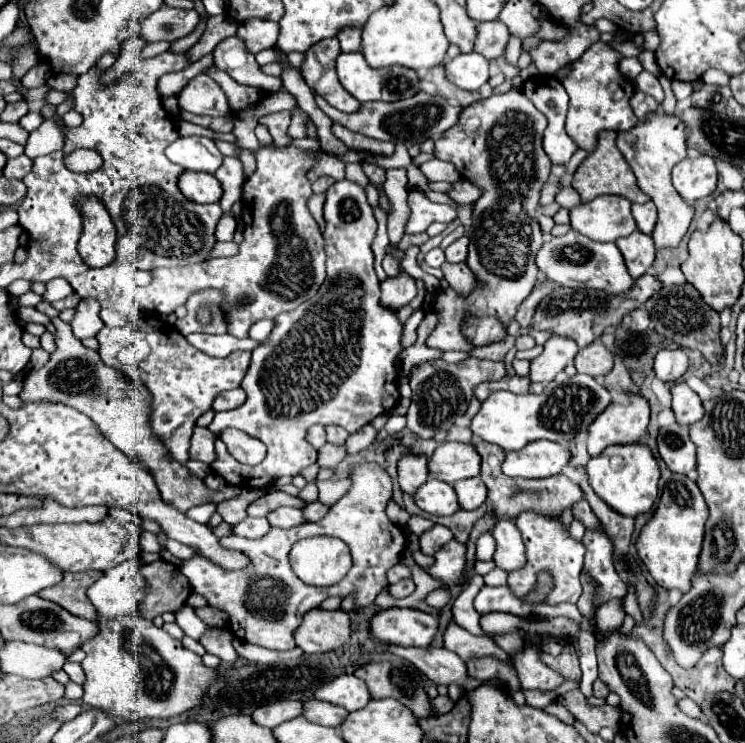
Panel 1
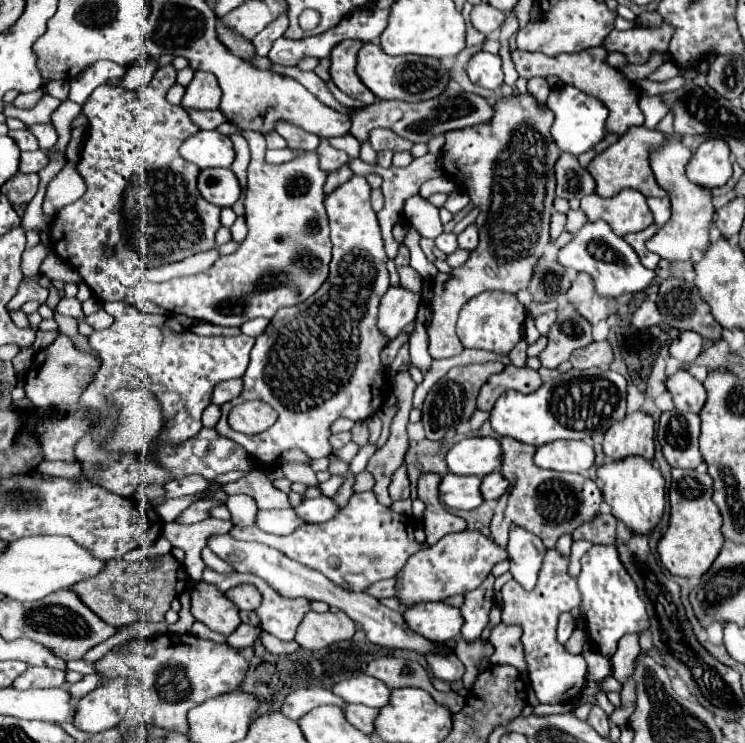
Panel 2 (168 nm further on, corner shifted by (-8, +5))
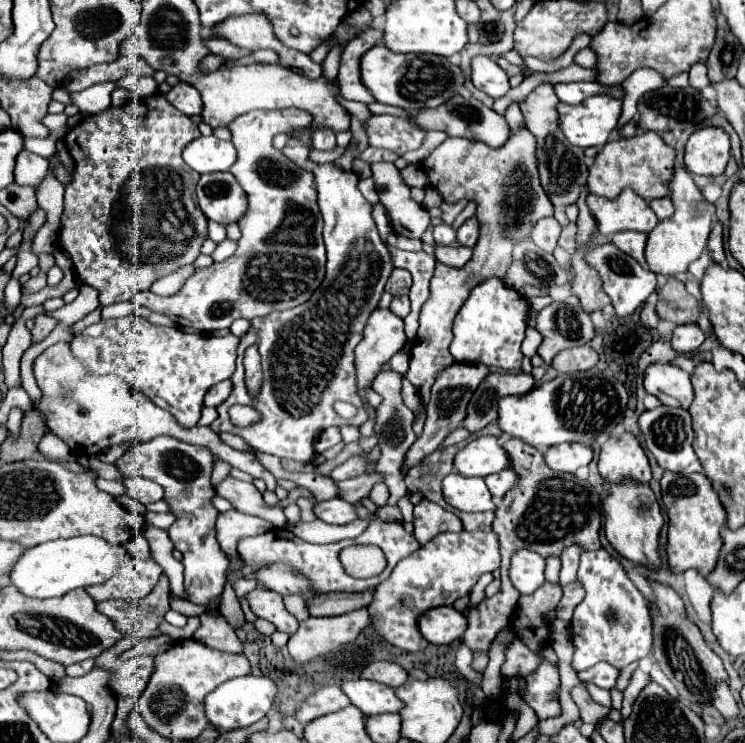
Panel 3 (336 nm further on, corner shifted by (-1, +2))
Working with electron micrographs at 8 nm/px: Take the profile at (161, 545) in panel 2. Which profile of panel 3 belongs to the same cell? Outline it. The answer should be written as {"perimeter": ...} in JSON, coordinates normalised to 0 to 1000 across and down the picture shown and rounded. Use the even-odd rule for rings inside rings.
{"perimeter":[[[173,751],[144,786],[114,791],[128,810],[141,808],[192,808],[213,783],[219,767],[205,754]]]}

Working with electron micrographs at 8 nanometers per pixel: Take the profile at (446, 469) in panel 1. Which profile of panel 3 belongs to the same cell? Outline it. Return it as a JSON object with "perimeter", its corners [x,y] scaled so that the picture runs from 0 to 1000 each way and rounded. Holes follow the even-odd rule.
{"perimeter":[[[664,587],[638,590],[611,614],[611,630],[621,641],[651,643],[686,627],[689,627],[686,614]]]}

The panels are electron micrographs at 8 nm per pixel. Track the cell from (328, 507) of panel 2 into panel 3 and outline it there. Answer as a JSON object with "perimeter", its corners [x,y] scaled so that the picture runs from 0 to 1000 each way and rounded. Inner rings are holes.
{"perimeter":[[[447,670],[439,676],[426,676],[423,694],[442,705],[468,705],[479,697],[479,686],[477,686],[477,678],[463,676],[458,670]]]}

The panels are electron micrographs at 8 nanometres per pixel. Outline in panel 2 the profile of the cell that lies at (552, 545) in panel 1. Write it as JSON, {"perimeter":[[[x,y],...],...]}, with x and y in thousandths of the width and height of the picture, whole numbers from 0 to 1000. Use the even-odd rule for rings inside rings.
{"perimeter":[[[736,739],[722,785],[714,795],[706,795],[701,787],[695,787],[690,779],[682,782],[674,795],[674,836],[690,838],[701,844],[701,868],[703,868],[703,884],[709,892],[709,911],[714,919],[714,927],[725,946],[762,946],[779,938],[784,922],[787,922],[787,892],[779,882],[765,882],[749,863],[746,863],[746,841],[749,830],[757,822],[768,822],[770,817],[779,817],[781,801],[776,793],[773,777],[762,771],[765,750],[757,750],[746,739]]]}

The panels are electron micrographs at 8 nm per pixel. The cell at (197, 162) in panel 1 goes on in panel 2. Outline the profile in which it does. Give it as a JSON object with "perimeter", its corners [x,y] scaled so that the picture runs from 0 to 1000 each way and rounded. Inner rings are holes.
{"perimeter":[[[266,176],[247,190],[242,198],[242,209],[266,222],[277,225],[309,225],[314,217],[314,201],[309,184],[293,176]]]}

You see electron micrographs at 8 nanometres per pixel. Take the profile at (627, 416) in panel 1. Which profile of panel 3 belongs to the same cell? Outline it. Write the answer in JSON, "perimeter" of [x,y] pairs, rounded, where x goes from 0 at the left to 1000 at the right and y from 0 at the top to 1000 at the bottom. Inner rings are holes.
{"perimeter":[[[839,581],[836,590],[820,590],[807,600],[804,635],[815,649],[874,646],[871,619],[858,600],[858,592],[844,581]]]}

